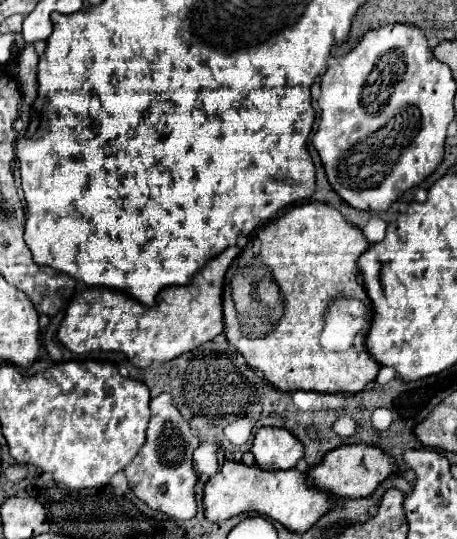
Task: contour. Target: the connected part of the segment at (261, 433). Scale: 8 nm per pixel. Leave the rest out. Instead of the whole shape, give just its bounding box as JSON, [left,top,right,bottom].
[251,427,303,469]

